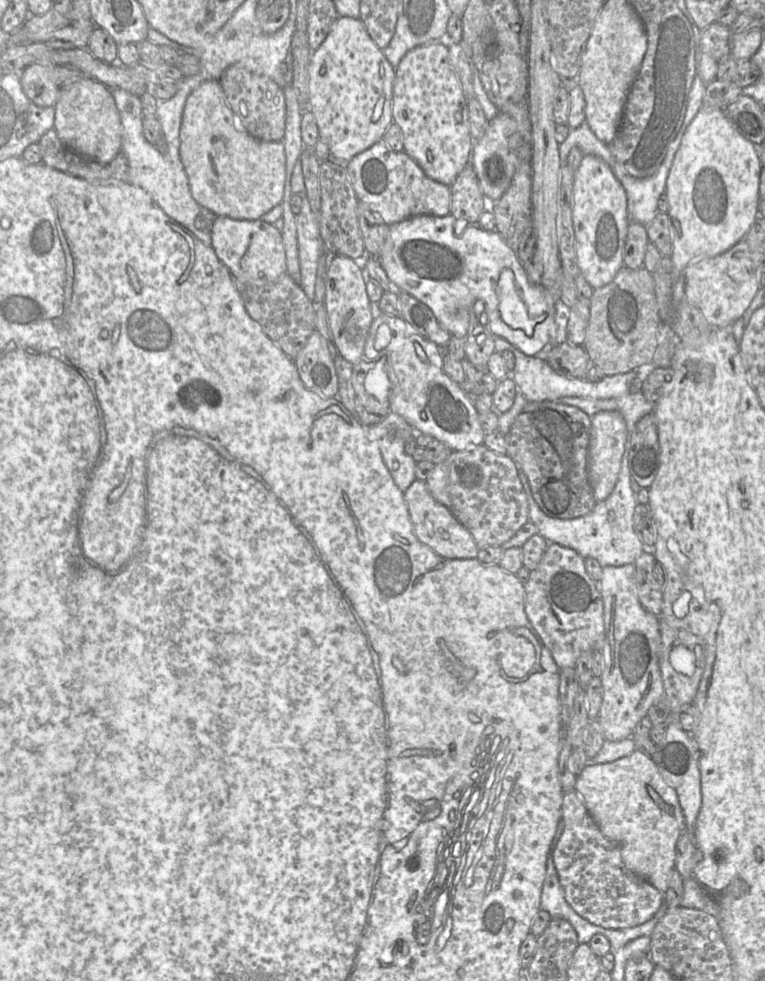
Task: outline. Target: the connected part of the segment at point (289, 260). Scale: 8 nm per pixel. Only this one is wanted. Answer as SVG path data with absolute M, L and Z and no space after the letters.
M285 180L284 197L281 202L283 206L283 228L280 232L286 254L286 274L290 275L297 284L300 284L301 273L298 256L297 229L295 215L292 212L292 196L291 180Z

